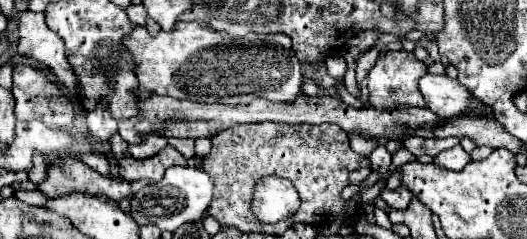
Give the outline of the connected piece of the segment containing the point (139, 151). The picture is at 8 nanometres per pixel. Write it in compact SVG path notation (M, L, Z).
M151 134L149 138L145 138L141 146L129 146L129 154L135 160L147 160L147 158L153 158L157 152L161 152L165 146L167 146L167 140L163 136Z

